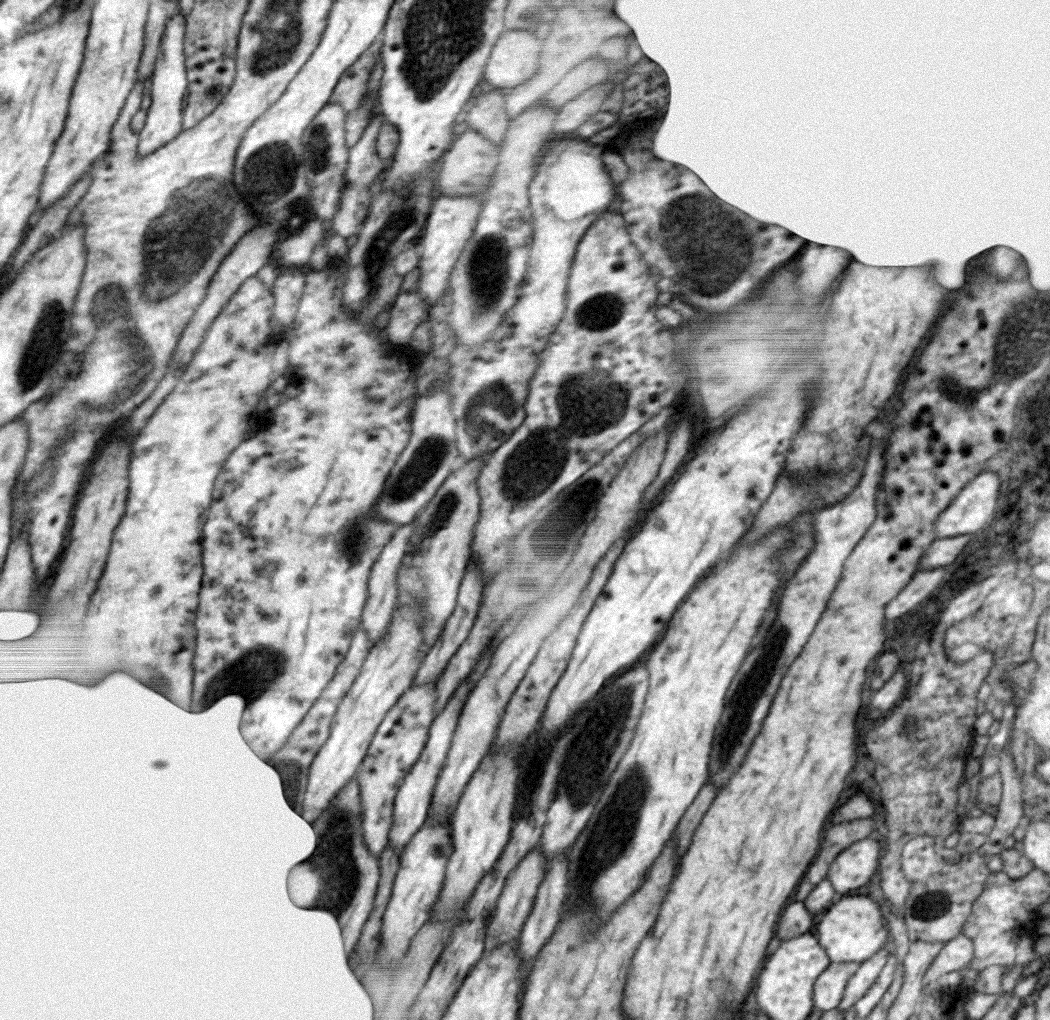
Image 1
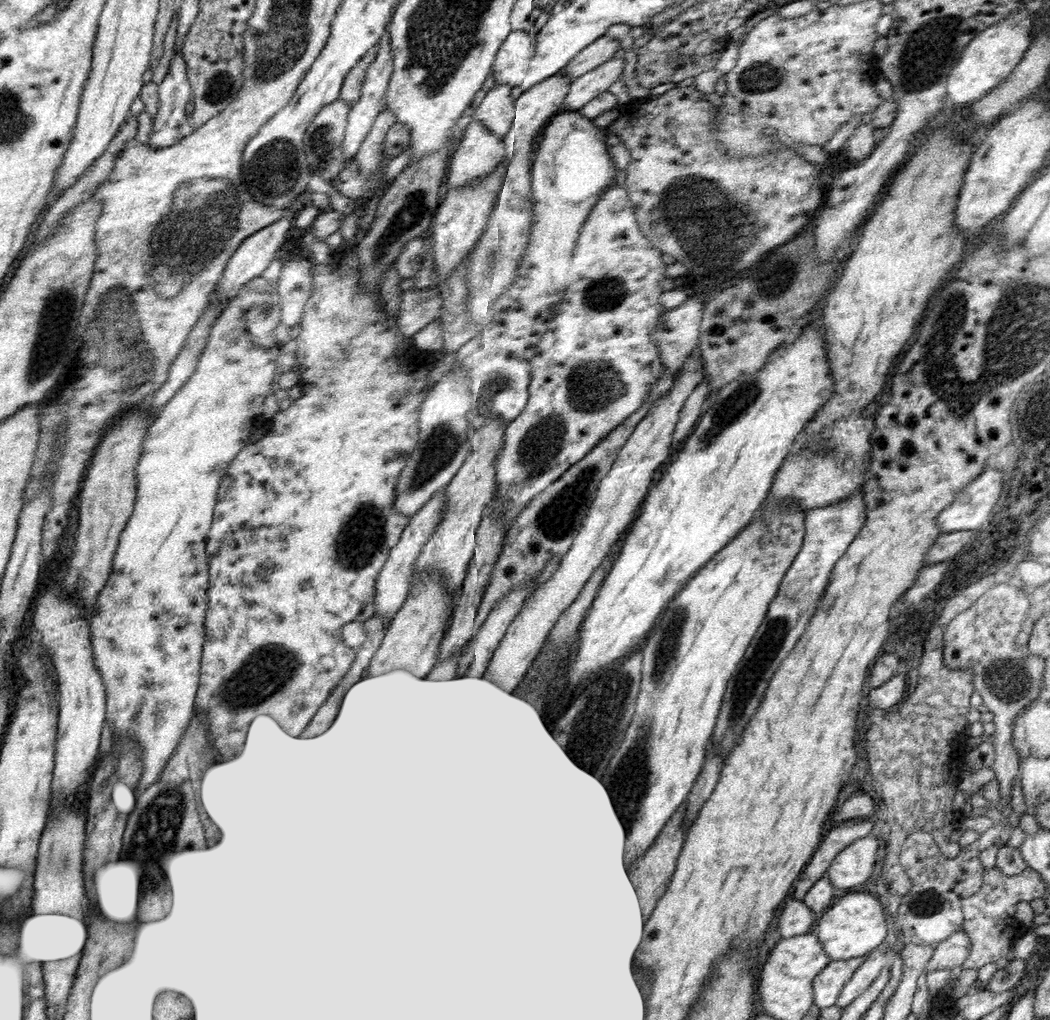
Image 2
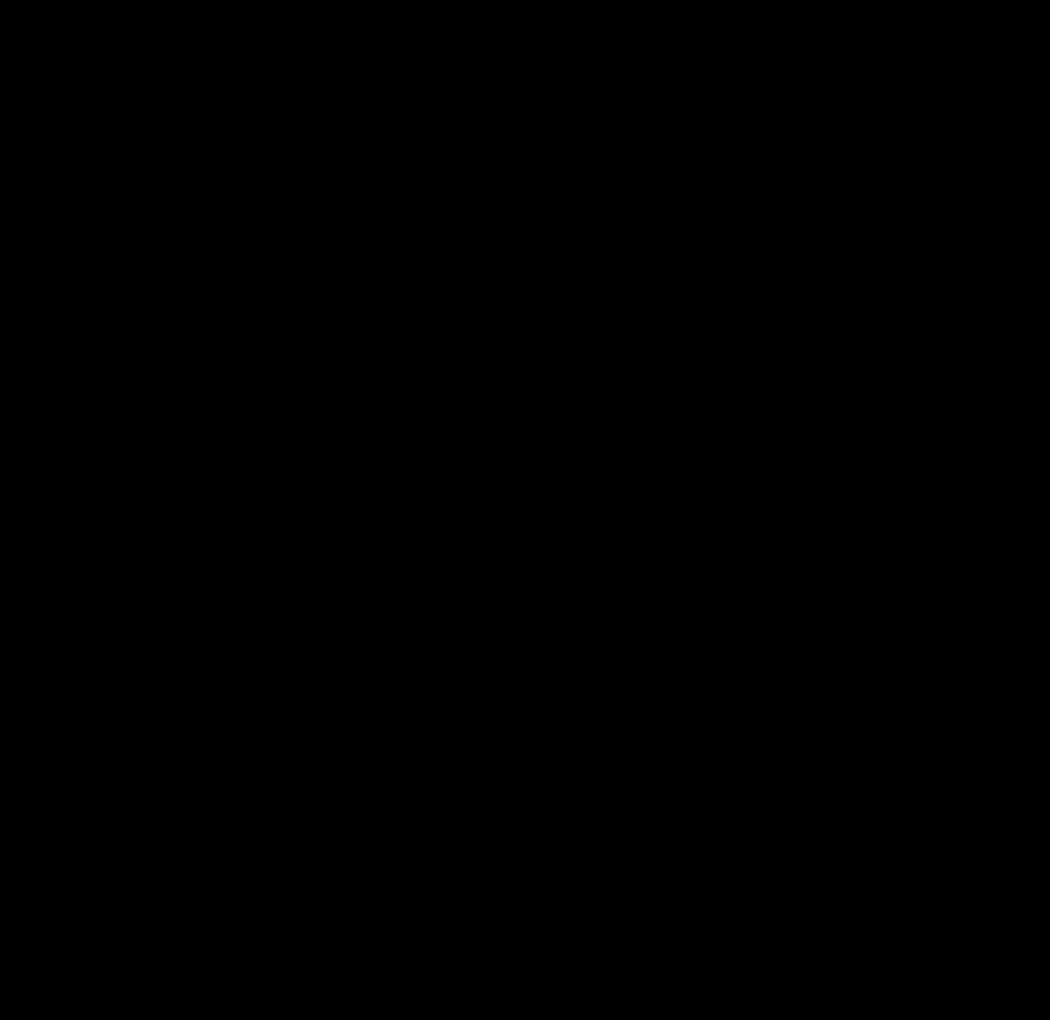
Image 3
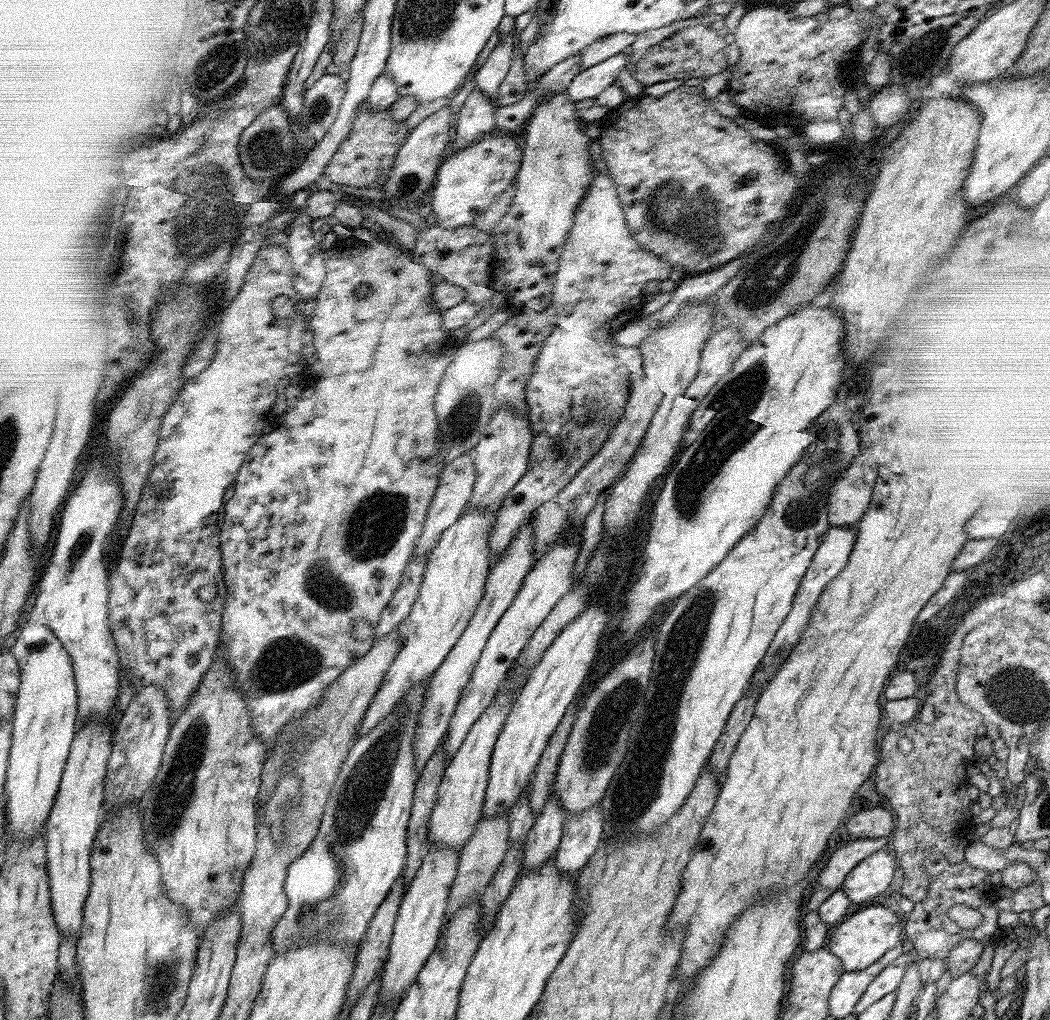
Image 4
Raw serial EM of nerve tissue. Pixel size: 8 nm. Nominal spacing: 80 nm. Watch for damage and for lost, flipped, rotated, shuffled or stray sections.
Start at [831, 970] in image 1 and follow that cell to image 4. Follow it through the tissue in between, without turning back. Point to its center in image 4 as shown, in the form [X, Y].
[845, 997]

